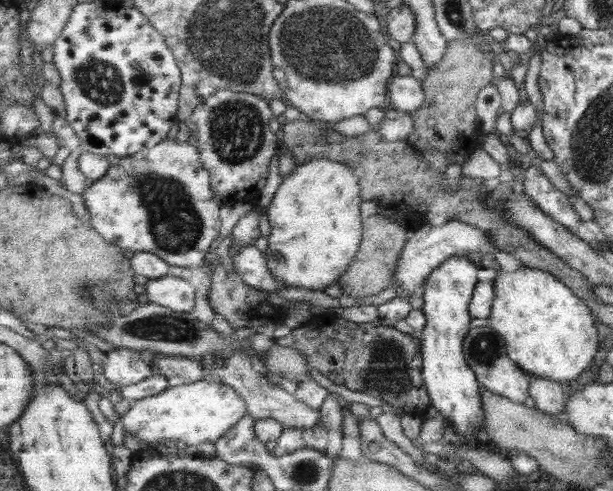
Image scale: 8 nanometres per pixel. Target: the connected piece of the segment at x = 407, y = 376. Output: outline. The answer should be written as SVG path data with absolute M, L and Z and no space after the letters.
M328 311L315 314L309 322L291 329L291 333L278 339L278 343L285 347L295 347L301 351L322 375L335 384L379 397L383 402L398 409L400 415L413 414L422 416L432 406L432 399L423 379L423 356L420 335L408 335L396 326L381 324L379 319L367 323L355 323Z

